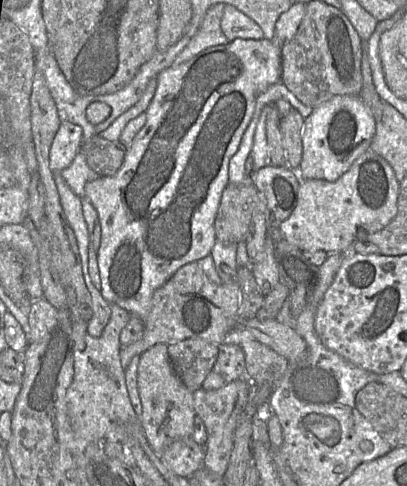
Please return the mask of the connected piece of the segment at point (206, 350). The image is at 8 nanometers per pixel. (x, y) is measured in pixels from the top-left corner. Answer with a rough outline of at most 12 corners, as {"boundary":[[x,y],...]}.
{"boundary":[[199,338],[167,344],[174,371],[193,394],[219,346]]}

